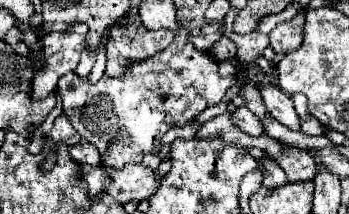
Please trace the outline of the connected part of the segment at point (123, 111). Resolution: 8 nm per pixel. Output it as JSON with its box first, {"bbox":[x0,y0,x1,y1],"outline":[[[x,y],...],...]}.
{"bbox":[58,24,238,170],"outline":[[[176,24],[172,30],[176,32],[176,36],[168,48],[164,48],[162,52],[158,52],[146,60],[128,64],[128,68],[122,76],[116,76],[116,78],[102,76],[98,82],[90,82],[88,78],[80,78],[76,72],[68,72],[58,80],[58,90],[60,90],[62,102],[64,102],[64,112],[68,114],[76,132],[86,142],[90,142],[98,148],[102,166],[106,166],[106,168],[120,170],[126,162],[134,162],[134,164],[142,162],[144,154],[158,154],[160,140],[170,128],[186,126],[204,108],[214,106],[220,100],[224,100],[226,92],[238,82],[236,74],[222,76],[218,72],[220,62],[216,58],[212,58],[208,52],[194,48],[188,28],[184,28],[182,24]]]}

